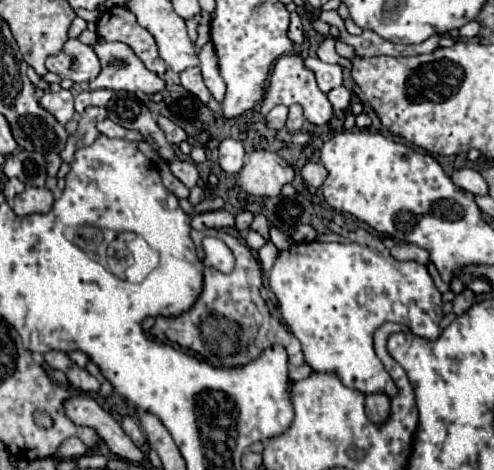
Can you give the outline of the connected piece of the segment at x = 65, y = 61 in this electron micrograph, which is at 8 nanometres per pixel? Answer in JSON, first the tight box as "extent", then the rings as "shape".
{"extent":[45,40,101,84],"shape":[[[67,40],[61,54],[51,56],[45,64],[49,72],[59,74],[61,78],[69,78],[77,84],[91,82],[101,70],[101,62],[95,50],[79,40]]]}

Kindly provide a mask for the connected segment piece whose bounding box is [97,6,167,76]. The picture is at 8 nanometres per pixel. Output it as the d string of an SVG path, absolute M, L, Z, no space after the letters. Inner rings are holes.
M125 6L107 8L97 20L97 36L105 42L123 42L127 44L137 58L155 74L163 76L167 64L161 60L157 52L155 38L137 24L137 18Z

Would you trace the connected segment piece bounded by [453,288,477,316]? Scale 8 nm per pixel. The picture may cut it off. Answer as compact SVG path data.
M467 288L463 294L459 294L459 296L453 300L453 312L455 312L457 316L459 316L459 314L465 314L465 312L471 308L471 304L475 302L475 298L477 298L477 294Z

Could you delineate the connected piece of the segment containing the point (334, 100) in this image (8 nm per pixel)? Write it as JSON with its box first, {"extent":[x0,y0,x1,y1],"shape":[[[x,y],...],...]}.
{"extent":[329,86,351,116],"shape":[[[339,86],[339,88],[333,88],[329,94],[329,102],[335,110],[337,116],[343,116],[345,110],[349,108],[349,102],[351,102],[351,92],[345,88],[345,86]]]}

